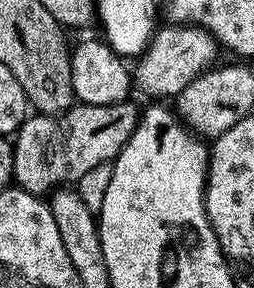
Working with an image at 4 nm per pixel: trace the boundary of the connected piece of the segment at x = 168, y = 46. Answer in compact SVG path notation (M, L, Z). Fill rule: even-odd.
M166 24L155 29L146 51L139 54L132 66L132 82L150 97L150 100L174 100L194 78L199 78L219 61L218 41L201 26Z

